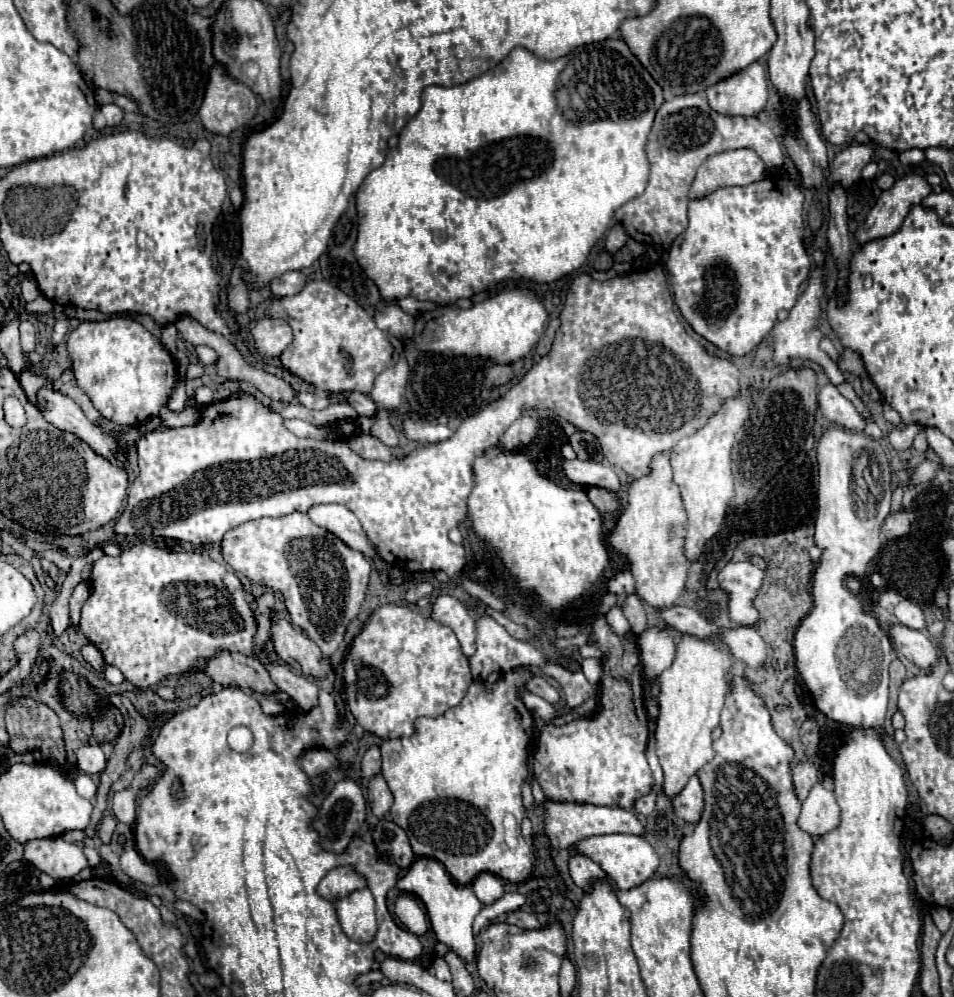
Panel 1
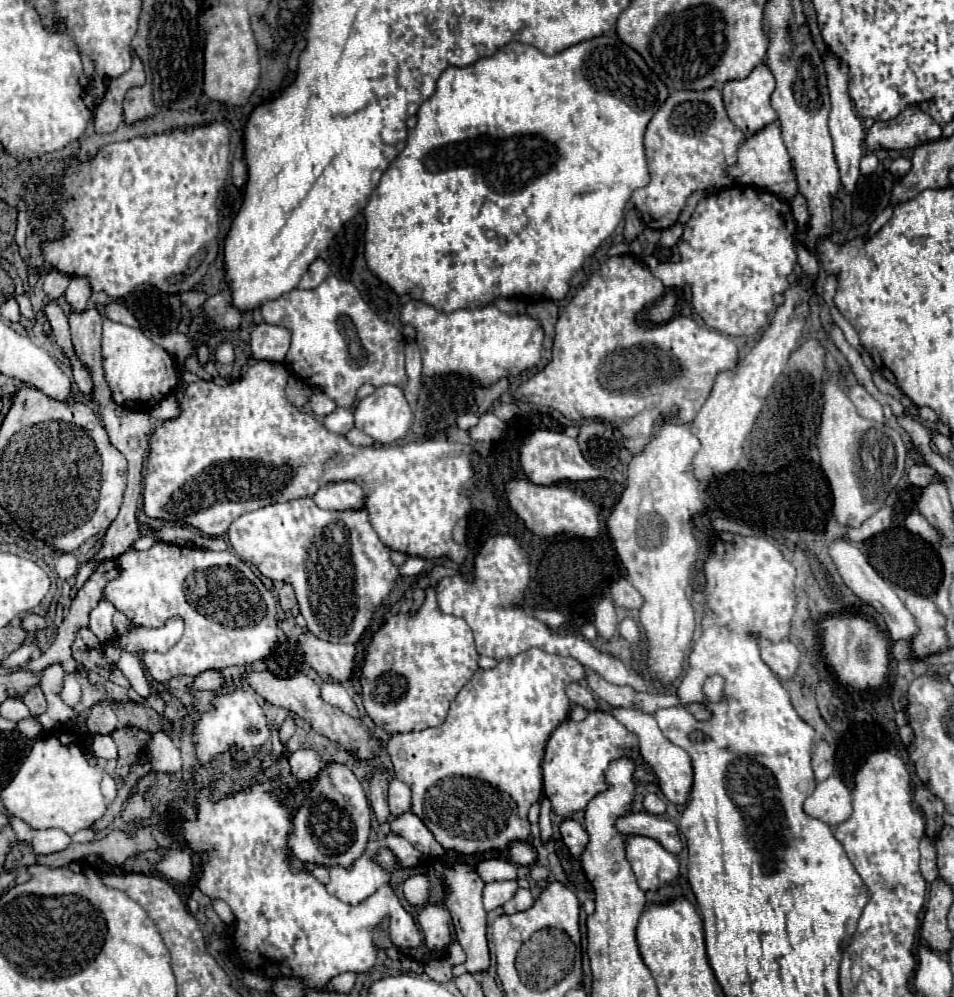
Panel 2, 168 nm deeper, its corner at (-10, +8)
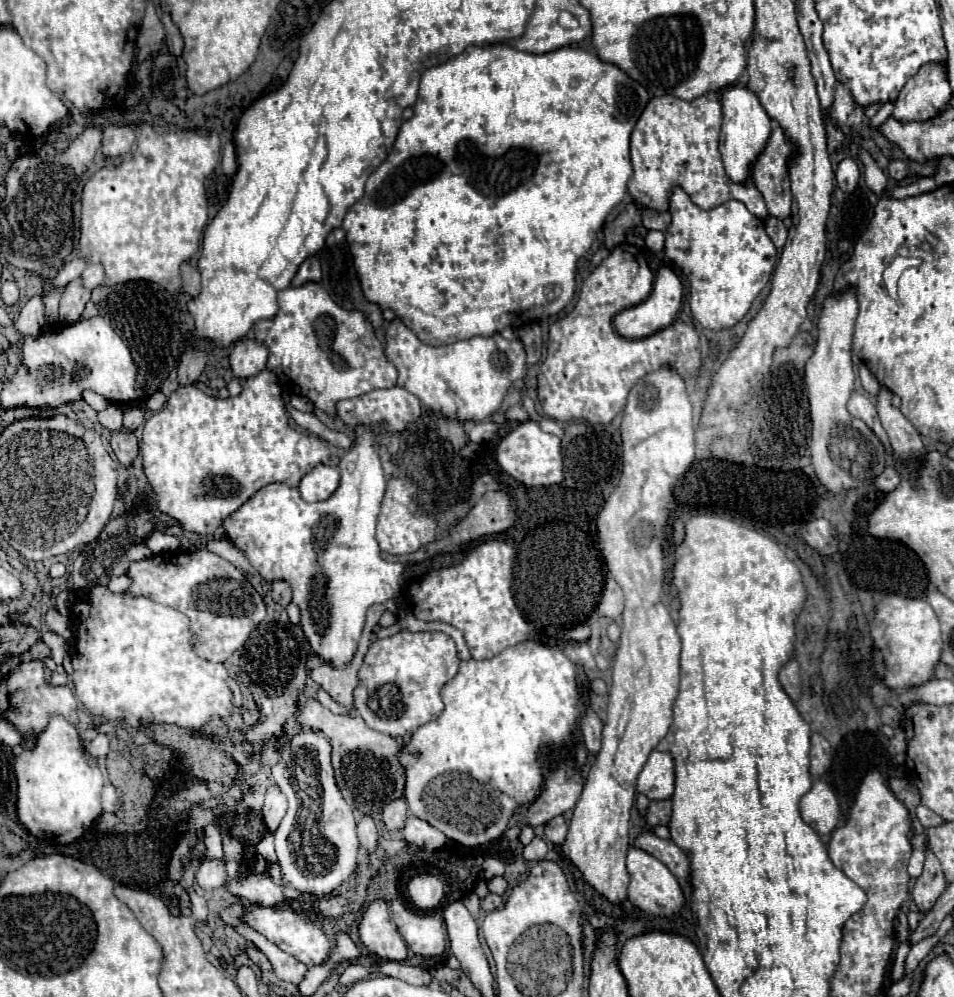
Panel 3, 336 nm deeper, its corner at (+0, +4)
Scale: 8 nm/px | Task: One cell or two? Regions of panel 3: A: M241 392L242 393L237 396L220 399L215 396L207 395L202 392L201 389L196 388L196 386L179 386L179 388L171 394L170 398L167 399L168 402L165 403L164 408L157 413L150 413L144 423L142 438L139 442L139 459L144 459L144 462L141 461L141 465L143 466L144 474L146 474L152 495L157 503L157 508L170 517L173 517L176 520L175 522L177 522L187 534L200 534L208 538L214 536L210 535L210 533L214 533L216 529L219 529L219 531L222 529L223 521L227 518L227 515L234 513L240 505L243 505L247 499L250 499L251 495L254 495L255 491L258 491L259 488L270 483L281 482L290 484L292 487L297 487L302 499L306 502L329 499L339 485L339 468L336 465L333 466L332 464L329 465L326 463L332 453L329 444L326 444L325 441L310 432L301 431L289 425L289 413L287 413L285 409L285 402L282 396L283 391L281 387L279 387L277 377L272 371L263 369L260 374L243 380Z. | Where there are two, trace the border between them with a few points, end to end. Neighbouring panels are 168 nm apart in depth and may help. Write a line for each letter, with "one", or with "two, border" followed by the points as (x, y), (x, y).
A: two, border (326, 464), (321, 463), (314, 466), (300, 479), (297, 487)

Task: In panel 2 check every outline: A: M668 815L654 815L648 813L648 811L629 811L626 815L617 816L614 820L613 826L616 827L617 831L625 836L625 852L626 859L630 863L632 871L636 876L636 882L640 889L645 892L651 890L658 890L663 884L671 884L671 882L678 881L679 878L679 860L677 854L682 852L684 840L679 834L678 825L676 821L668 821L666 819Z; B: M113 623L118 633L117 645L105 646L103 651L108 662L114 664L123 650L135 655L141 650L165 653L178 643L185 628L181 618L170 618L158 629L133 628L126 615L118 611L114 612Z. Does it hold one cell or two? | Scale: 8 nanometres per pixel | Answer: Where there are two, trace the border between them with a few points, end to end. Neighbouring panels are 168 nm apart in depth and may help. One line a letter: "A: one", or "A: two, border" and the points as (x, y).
A: two, border (624, 835), (644, 834), (655, 838), (667, 850), (676, 855)
B: one

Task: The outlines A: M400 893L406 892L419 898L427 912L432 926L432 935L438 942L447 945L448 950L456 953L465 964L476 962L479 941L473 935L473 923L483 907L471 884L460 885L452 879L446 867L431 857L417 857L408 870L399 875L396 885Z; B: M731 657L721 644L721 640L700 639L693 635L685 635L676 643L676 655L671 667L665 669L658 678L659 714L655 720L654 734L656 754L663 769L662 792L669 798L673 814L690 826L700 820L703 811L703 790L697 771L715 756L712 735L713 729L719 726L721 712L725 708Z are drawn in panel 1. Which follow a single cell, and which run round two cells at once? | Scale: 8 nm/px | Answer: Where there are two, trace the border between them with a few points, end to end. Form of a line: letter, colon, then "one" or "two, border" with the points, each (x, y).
A: one
B: two, border (696, 775), (694, 774), (677, 793), (669, 798)

